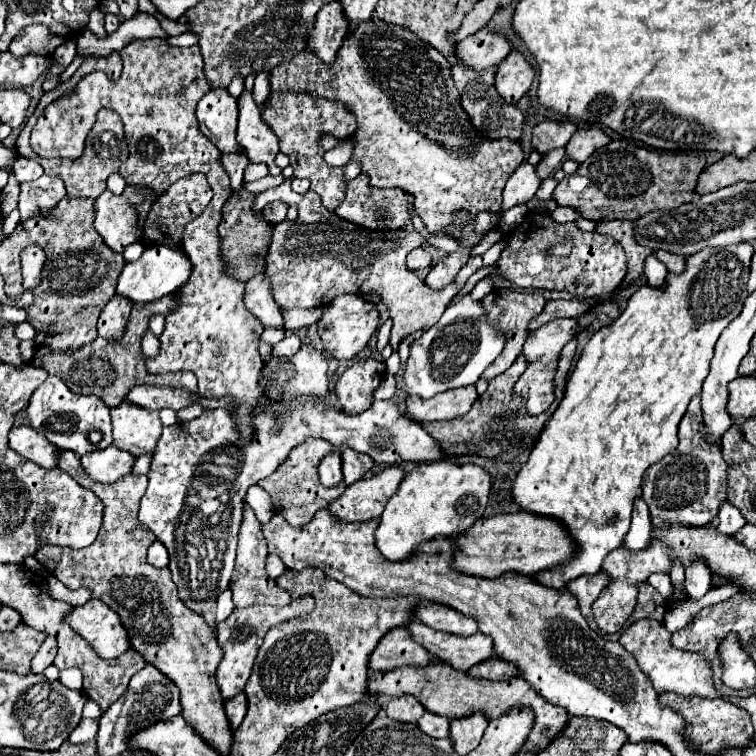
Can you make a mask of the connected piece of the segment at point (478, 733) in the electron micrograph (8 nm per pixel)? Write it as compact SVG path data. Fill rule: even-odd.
M473 713L467 719L451 721L451 743L453 743L453 749L459 755L471 753L479 745L487 723L489 721L485 721L485 717L479 715L479 713Z

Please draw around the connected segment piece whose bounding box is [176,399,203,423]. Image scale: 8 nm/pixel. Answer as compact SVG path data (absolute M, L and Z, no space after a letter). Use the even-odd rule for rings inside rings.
M193 399L193 403L189 403L189 406L177 411L177 420L178 423L185 423L195 419L197 415L201 415L203 407L197 407L197 399Z

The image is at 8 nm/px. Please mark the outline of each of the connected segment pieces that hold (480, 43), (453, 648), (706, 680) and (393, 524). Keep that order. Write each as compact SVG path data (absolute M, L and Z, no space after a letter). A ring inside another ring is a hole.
M485 27L455 43L453 55L457 55L457 61L465 63L465 67L485 71L489 67L497 67L509 55L509 43Z
M413 619L407 627L411 629L413 639L421 643L433 657L443 659L445 663L459 671L469 671L469 667L493 655L493 641L485 633L475 633L471 637L449 635L433 631L417 619Z
M641 619L621 633L619 643L637 659L637 665L641 667L641 671L645 671L645 675L651 679L654 689L659 693L673 692L685 697L715 697L711 667L705 657L675 649L663 623L657 623L653 619Z
M435 461L435 463L417 465L411 473L405 475L399 491L389 499L389 503L381 515L381 523L375 531L377 549L389 561L403 561L403 559L409 559L409 555L413 555L413 551L417 551L417 547L421 543L467 531L473 525L473 521L483 517L489 489L491 489L489 473L479 465L471 465L471 463L455 465L451 461Z

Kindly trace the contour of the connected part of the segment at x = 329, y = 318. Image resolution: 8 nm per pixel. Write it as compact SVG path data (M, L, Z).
M339 295L333 303L323 307L323 317L317 323L317 329L325 351L331 353L333 359L353 359L367 345L377 325L379 311L373 303L367 303L361 295Z

